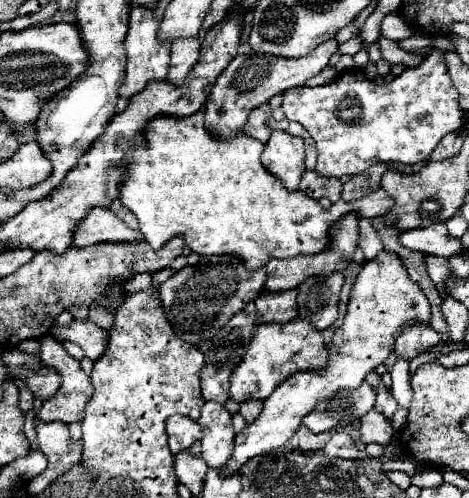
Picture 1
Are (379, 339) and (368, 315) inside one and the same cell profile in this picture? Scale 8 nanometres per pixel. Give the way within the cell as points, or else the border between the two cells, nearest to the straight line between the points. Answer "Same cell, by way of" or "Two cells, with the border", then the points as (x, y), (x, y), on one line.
Same cell, by way of (366, 324)

